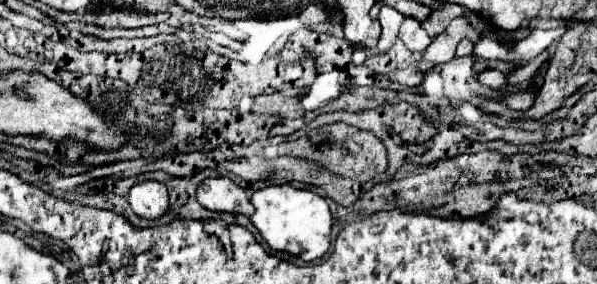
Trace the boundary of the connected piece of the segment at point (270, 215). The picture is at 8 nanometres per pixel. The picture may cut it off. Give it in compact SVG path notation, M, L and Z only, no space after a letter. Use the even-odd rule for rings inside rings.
M286 184L286 186L268 186L264 190L256 190L250 200L256 206L256 212L254 216L250 216L250 220L272 250L288 252L306 262L322 258L328 252L334 220L328 202L322 196Z

